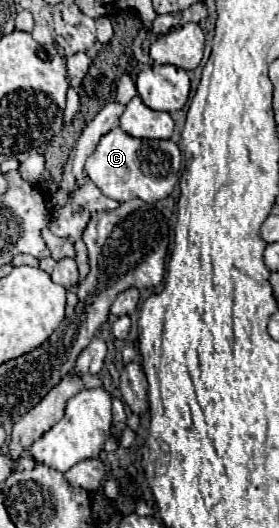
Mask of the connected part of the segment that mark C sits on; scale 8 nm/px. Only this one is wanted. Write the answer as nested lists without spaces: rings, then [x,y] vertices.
[[[120,127],[106,133],[100,143],[96,145],[94,153],[86,159],[86,175],[90,181],[110,199],[116,199],[118,203],[130,201],[134,197],[156,203],[164,197],[168,197],[174,191],[174,185],[178,183],[178,171],[182,165],[180,149],[170,139],[156,141],[156,139],[136,139],[126,135]]]

